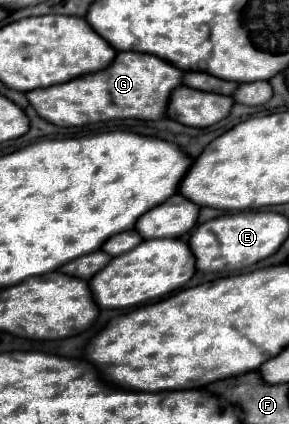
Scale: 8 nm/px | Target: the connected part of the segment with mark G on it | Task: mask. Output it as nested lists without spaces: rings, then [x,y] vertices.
[[[117,52],[111,66],[105,70],[85,74],[51,88],[31,90],[25,96],[35,112],[55,126],[83,126],[113,118],[159,120],[165,116],[169,94],[181,84],[181,78],[183,72],[179,72],[179,68],[155,58],[153,54]]]

